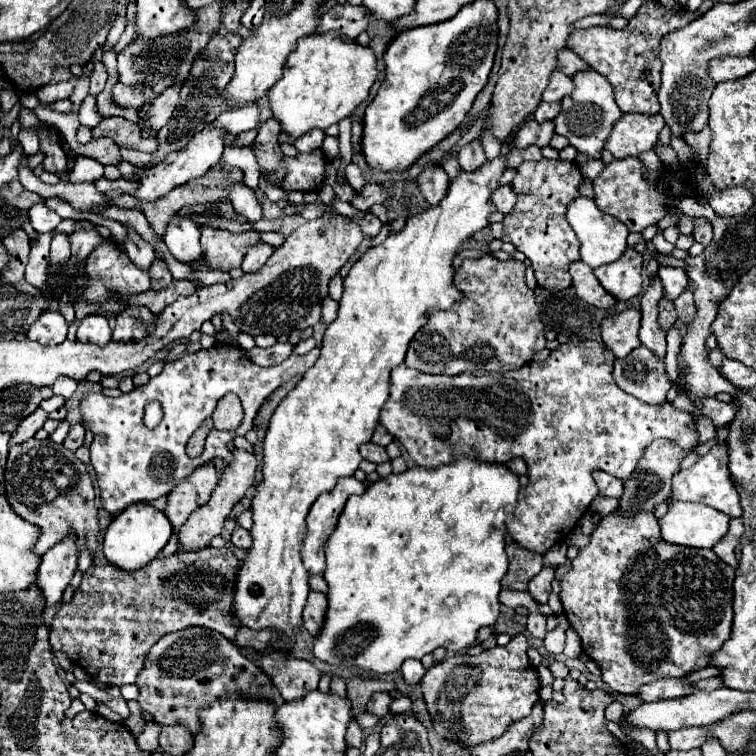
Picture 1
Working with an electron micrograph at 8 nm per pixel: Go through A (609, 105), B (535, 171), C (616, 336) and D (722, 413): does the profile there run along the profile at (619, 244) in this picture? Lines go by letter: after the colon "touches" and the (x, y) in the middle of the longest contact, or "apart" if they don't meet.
A: apart
B: touches (573, 229)
C: apart
D: apart

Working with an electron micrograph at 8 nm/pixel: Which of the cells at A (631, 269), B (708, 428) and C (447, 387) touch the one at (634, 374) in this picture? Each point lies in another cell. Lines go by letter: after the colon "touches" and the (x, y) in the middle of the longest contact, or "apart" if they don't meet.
A: apart
B: apart
C: touches (630, 393)

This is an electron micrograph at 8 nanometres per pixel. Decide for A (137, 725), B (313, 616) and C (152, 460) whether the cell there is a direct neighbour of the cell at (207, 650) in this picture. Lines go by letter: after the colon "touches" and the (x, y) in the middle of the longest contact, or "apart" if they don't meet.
A: touches (139, 705)
B: apart
C: apart

